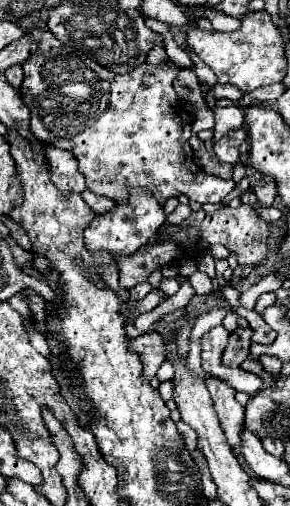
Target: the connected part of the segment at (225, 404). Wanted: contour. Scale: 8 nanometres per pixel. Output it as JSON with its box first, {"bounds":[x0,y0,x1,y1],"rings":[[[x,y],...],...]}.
{"bounds":[205,376,245,458],"rings":[[[207,376],[205,378],[207,390],[213,398],[213,410],[217,410],[217,418],[221,422],[221,428],[227,436],[227,442],[231,444],[233,452],[237,452],[239,458],[241,456],[241,430],[243,430],[243,412],[245,408],[241,408],[235,400],[235,390],[229,388],[225,382],[221,382],[219,378]]]}

